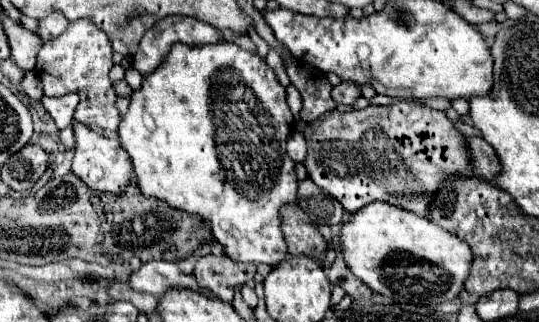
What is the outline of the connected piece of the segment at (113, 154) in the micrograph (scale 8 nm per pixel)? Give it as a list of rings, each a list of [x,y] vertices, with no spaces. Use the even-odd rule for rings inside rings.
[[[72,121],[74,129],[74,159],[72,159],[72,171],[90,187],[98,191],[112,191],[122,193],[124,187],[132,181],[132,161],[128,153],[122,151],[120,143],[116,139],[106,139],[104,135],[98,135],[90,127],[82,125],[80,121]]]

